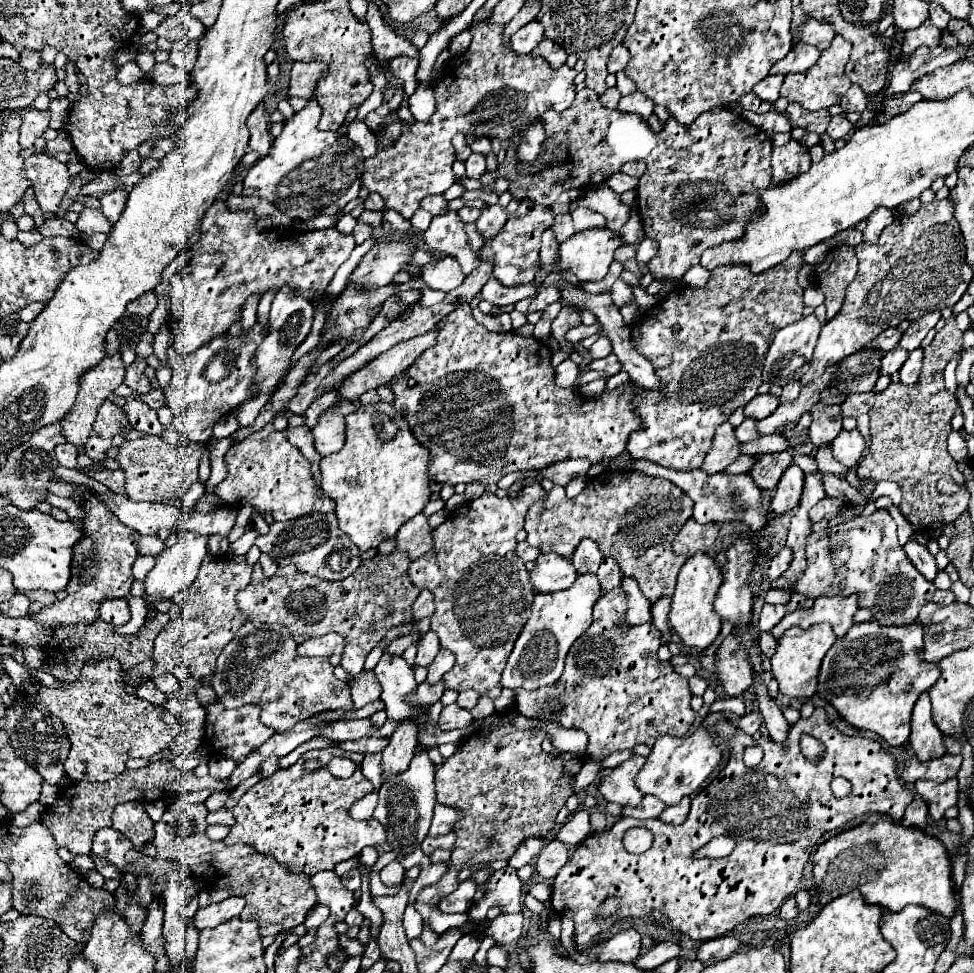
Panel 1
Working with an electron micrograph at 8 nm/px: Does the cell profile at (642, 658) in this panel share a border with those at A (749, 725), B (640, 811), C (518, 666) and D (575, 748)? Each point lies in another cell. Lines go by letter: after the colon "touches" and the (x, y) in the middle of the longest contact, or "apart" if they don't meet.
A: apart
B: apart
C: touches (566, 654)
D: touches (574, 728)

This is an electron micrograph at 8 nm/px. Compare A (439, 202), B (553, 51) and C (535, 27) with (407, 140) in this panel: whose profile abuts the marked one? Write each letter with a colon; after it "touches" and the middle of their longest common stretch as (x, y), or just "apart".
A: touches (428, 195)
B: touches (546, 62)
C: touches (518, 52)

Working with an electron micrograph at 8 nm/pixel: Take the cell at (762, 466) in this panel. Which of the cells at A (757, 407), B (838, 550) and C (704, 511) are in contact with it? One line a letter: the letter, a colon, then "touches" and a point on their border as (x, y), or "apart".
A: apart
B: apart
C: touches (754, 482)

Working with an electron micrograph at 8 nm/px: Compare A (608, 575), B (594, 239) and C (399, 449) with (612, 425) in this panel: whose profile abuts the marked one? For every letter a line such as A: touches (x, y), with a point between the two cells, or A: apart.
A: apart
B: apart
C: touches (416, 438)

